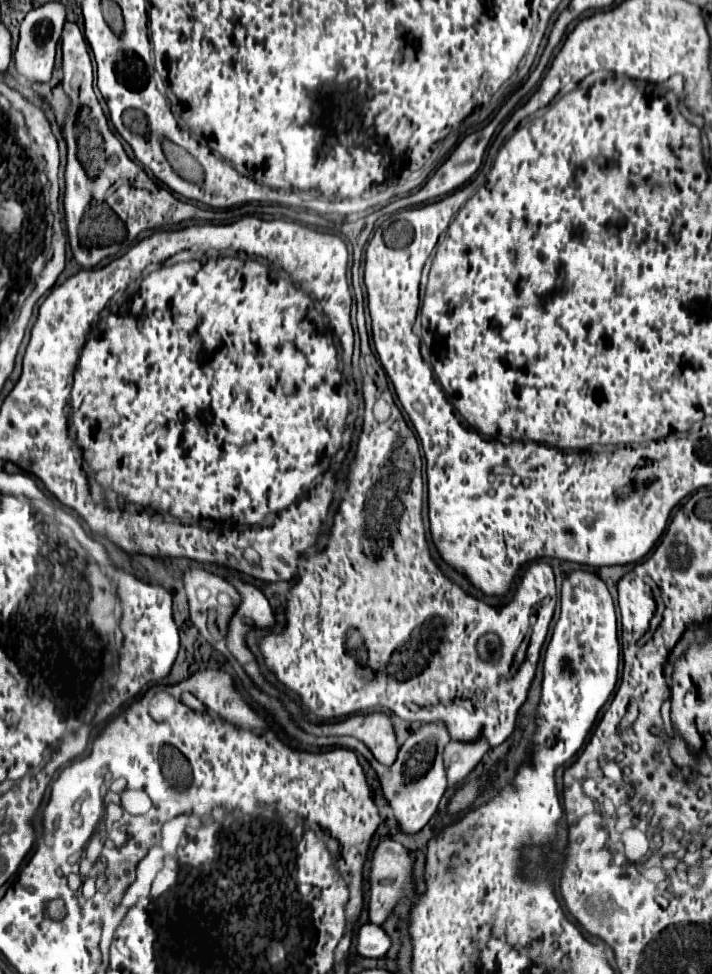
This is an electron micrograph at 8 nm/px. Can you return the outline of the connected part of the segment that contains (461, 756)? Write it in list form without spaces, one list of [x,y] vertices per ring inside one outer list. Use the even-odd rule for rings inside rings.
[[[484,736],[476,738],[474,742],[460,742],[452,740],[444,750],[444,764],[448,770],[448,784],[462,782],[474,766],[482,760],[482,756],[490,750],[490,744]]]

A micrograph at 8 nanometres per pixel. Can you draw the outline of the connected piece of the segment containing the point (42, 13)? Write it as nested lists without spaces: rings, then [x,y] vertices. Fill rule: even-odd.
[[[46,2],[44,6],[38,6],[26,14],[26,18],[20,24],[20,40],[14,52],[14,62],[20,78],[26,84],[34,82],[48,82],[54,70],[54,56],[56,46],[62,34],[62,26],[66,22],[66,8],[62,2]]]

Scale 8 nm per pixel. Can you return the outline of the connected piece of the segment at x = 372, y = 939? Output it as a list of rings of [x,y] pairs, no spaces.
[[[364,924],[358,930],[358,952],[366,958],[382,958],[390,950],[392,940],[382,930],[382,926],[376,924]]]

